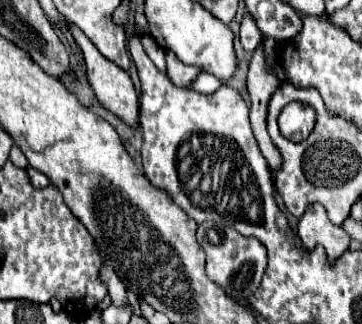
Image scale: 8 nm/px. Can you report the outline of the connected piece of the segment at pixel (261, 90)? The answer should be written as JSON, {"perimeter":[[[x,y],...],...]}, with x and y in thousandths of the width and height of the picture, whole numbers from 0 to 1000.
{"perimeter":[[[718,136],[691,185],[685,216],[685,284],[691,284],[691,377],[702,426],[718,451],[718,469],[729,475],[740,519],[751,537],[768,537],[779,519],[779,481],[757,457],[740,407],[735,407],[735,340],[740,309],[751,302],[757,278],[779,259],[779,247],[746,216],[746,185],[735,173],[729,136]]]}

